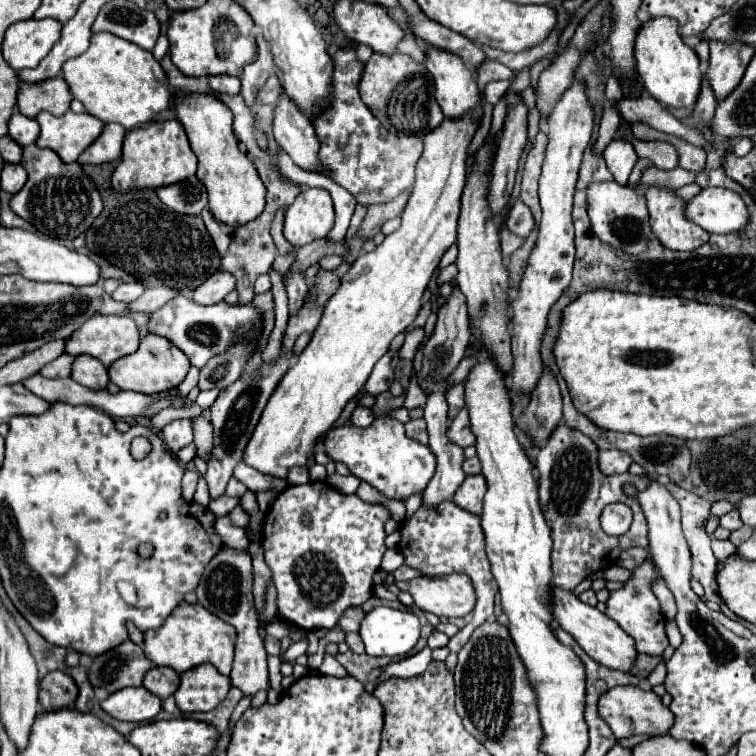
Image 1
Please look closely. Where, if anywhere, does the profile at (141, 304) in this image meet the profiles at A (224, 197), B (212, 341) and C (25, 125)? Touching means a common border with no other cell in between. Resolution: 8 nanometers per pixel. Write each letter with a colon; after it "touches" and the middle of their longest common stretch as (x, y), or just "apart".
A: apart
B: touches (165, 304)
C: apart

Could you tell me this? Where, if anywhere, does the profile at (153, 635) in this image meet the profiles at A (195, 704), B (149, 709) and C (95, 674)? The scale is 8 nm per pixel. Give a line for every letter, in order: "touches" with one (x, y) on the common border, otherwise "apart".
A: touches (202, 664)
B: apart
C: touches (146, 656)

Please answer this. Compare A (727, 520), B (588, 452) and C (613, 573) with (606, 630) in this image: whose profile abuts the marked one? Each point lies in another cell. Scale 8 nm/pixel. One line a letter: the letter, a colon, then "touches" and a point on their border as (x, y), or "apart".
A: apart
B: touches (562, 589)
C: apart

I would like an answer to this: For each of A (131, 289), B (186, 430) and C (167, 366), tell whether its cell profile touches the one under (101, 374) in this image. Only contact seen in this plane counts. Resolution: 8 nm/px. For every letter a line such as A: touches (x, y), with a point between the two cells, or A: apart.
A: apart
B: apart
C: touches (108, 374)

